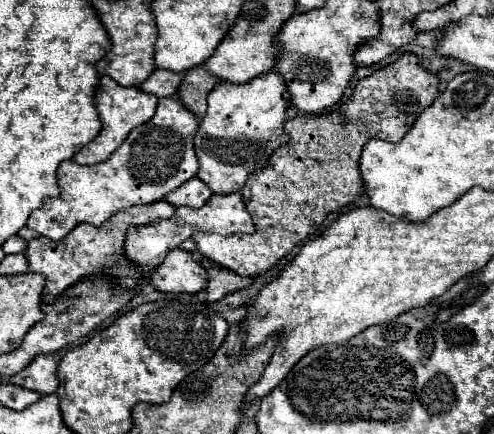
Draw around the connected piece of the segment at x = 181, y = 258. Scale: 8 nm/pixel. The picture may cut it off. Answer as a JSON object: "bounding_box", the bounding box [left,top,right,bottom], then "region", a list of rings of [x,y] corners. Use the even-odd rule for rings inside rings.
{"bounding_box":[151,248,207,294],"region":[[[175,248],[167,254],[159,268],[151,274],[151,286],[159,292],[175,292],[175,294],[195,294],[205,290],[207,272],[203,266],[191,258],[191,252]]]}

